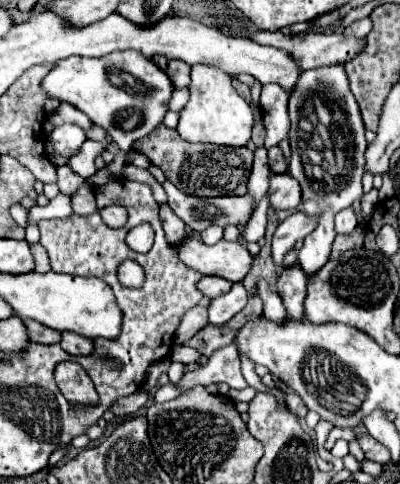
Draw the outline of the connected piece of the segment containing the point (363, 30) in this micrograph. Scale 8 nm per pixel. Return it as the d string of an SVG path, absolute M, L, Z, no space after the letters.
M363 18L363 20L357 20L351 26L347 26L343 30L343 34L345 36L355 36L357 40L363 40L369 34L369 30L371 30L371 20L369 18Z

